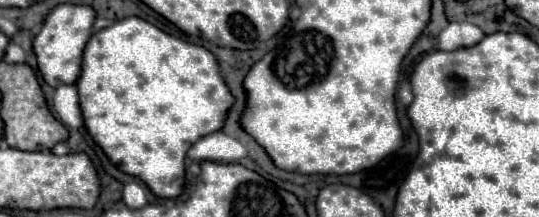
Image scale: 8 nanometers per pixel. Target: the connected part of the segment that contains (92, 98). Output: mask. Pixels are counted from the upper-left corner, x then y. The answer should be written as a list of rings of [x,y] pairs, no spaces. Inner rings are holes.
[[[137,16],[123,18],[89,38],[83,50],[81,76],[75,86],[85,128],[95,144],[101,146],[115,166],[125,174],[141,178],[159,198],[175,198],[181,194],[185,178],[183,158],[187,148],[199,138],[219,130],[223,126],[225,112],[233,102],[233,96],[219,74],[217,60],[209,50],[169,36]]]

